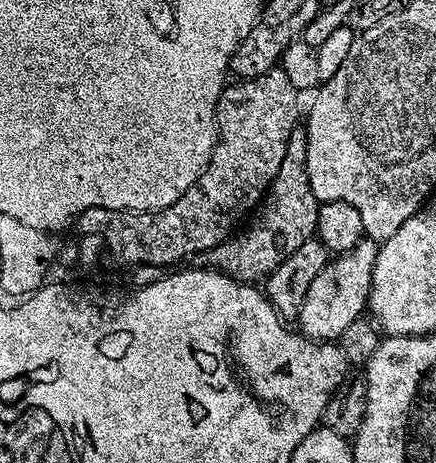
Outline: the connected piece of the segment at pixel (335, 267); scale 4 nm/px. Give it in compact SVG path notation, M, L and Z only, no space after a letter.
M364 237L354 246L353 253L331 258L326 267L316 273L316 281L312 281L308 297L304 297L304 305L298 310L296 323L301 334L315 341L334 341L342 336L348 325L352 325L352 321L363 318L370 301L370 287L374 283L373 269L378 248L375 240Z

